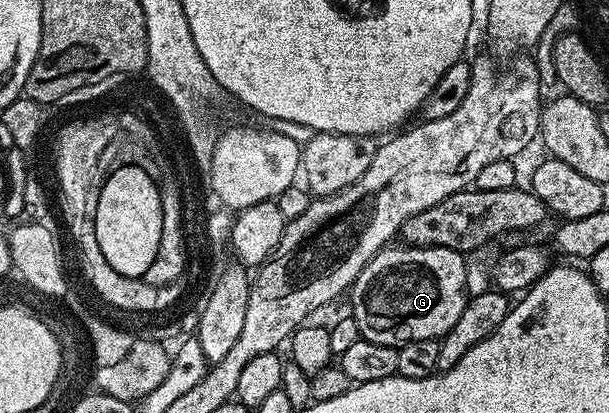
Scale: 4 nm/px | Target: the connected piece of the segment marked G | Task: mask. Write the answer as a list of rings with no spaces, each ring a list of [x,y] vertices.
[[[388,244],[365,264],[365,268],[357,276],[351,286],[350,317],[355,319],[360,338],[373,340],[373,344],[386,346],[404,346],[417,340],[442,340],[461,320],[461,312],[465,312],[469,291],[467,291],[467,266],[464,255],[458,250],[441,248],[440,246],[408,246],[406,244]]]

